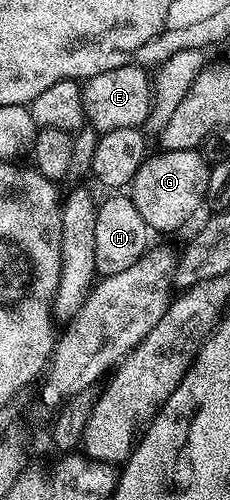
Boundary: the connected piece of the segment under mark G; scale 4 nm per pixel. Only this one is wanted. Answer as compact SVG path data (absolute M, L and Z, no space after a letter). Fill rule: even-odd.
M198 148L161 151L158 154L157 157L153 155L144 161L129 186L129 196L132 203L137 207L137 211L141 211L141 219L145 219L148 229L156 234L169 233L173 229L181 228L202 205L205 205L207 188L209 187L209 175L211 174L211 165Z

